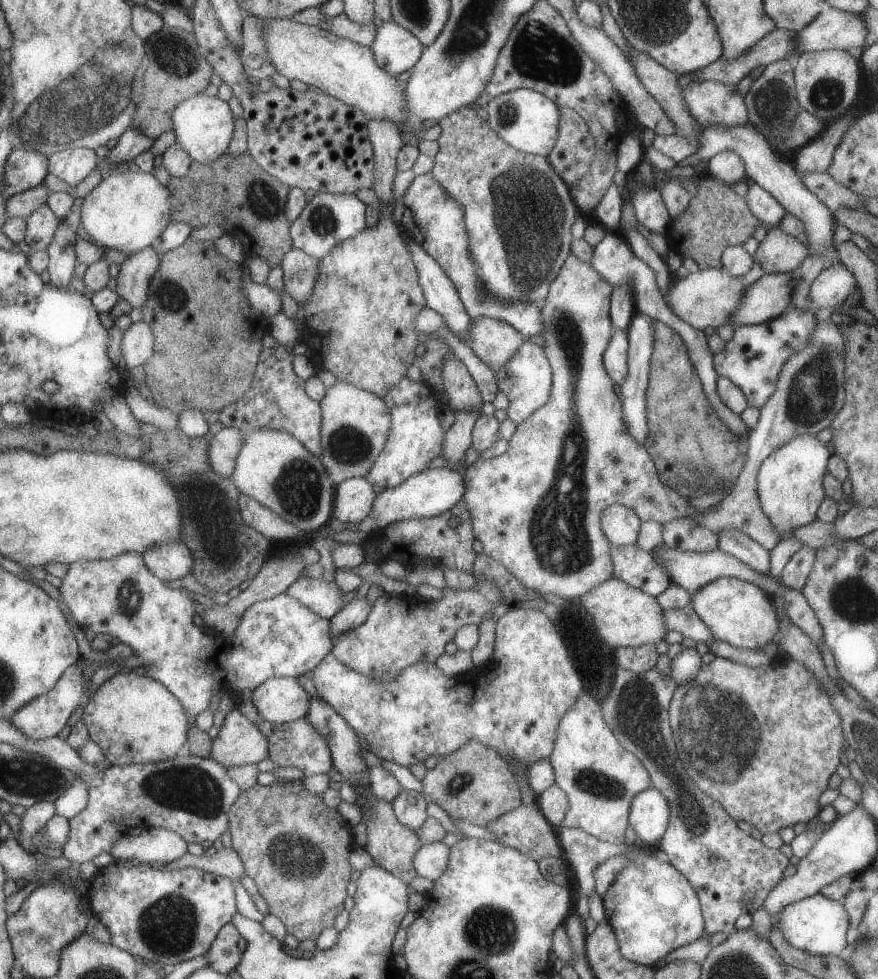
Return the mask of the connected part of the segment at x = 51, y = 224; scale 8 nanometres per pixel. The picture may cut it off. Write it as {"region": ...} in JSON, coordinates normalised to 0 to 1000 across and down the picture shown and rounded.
{"region":[[[54,208],[46,210],[32,224],[28,247],[35,258],[50,256],[59,247],[67,224]]]}

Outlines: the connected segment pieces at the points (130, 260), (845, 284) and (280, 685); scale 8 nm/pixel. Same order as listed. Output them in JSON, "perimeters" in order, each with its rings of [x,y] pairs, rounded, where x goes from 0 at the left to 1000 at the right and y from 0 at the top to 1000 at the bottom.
{"perimeters":[[[[173,251],[156,257],[146,258],[146,264],[137,272],[137,279],[133,282],[133,296],[131,298],[138,304],[141,304],[151,315],[162,316],[166,306],[169,306],[169,292],[181,273],[182,259]]],[[[957,268],[945,271],[932,280],[923,292],[921,306],[925,306],[927,318],[940,314],[952,317],[975,296],[977,296],[975,284]]],[[[311,692],[288,706],[287,717],[300,735],[325,740],[349,734],[354,713],[337,692]]]]}

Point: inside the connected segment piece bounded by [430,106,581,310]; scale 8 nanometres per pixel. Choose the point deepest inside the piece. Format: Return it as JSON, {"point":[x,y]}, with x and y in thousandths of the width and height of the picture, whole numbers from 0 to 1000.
{"point":[590,217]}

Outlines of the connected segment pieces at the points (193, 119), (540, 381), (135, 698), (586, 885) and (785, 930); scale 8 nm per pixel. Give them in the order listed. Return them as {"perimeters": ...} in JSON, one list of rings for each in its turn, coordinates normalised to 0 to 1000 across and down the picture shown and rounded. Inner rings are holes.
{"perimeters":[[[[232,95],[205,103],[197,115],[197,134],[202,145],[223,166],[238,168],[259,157],[265,141],[268,122],[260,104]]],[[[601,346],[572,375],[563,378],[563,380],[567,399],[574,401],[581,410],[577,418],[579,426],[588,434],[597,431],[624,411],[630,392],[630,379],[620,355],[606,351]]],[[[133,687],[125,695],[118,697],[109,705],[109,708],[105,713],[103,713],[99,721],[96,723],[96,730],[93,734],[97,736],[98,742],[103,748],[103,755],[114,762],[114,765],[118,768],[118,773],[123,781],[125,782],[145,782],[145,781],[164,781],[164,780],[179,780],[186,777],[191,777],[203,773],[203,768],[214,757],[214,748],[216,742],[216,735],[213,733],[211,724],[207,722],[207,719],[182,698],[173,693],[170,693],[167,689],[157,691],[155,688],[137,688]]],[[[638,845],[636,851],[642,876],[656,893],[661,910],[671,916],[679,910],[679,887],[696,875],[708,872],[711,865],[683,859],[658,846]]],[[[933,912],[896,924],[888,932],[886,946],[899,965],[925,975],[952,978],[967,968],[967,937],[960,923],[940,917]]]]}

